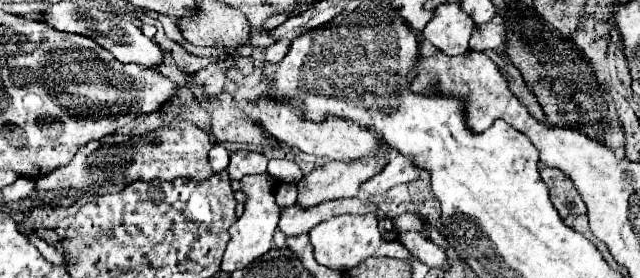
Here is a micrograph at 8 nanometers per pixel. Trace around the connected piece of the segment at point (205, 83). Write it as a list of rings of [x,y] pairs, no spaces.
[[[213,63],[201,71],[197,71],[191,79],[193,85],[201,87],[207,99],[215,99],[225,83],[225,71],[231,67],[231,63]]]

